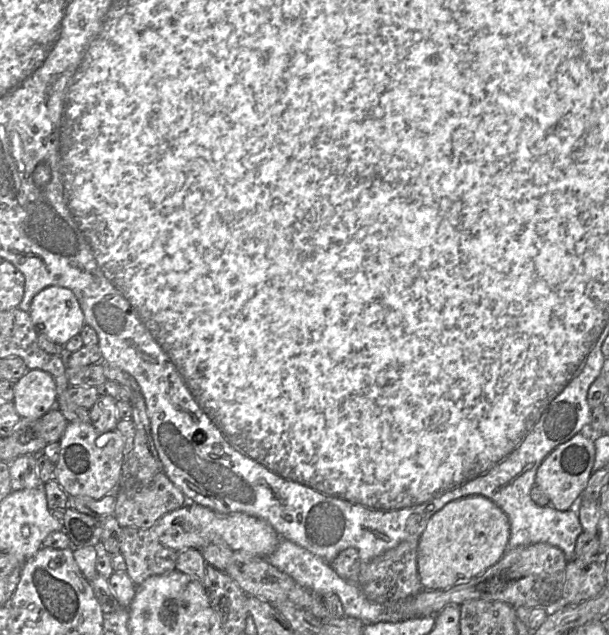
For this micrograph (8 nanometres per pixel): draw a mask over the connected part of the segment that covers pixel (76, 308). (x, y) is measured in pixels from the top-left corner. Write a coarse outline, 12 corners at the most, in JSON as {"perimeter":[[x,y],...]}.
{"perimeter":[[48,286],[29,310],[38,332],[64,345],[85,318],[75,294]]}

